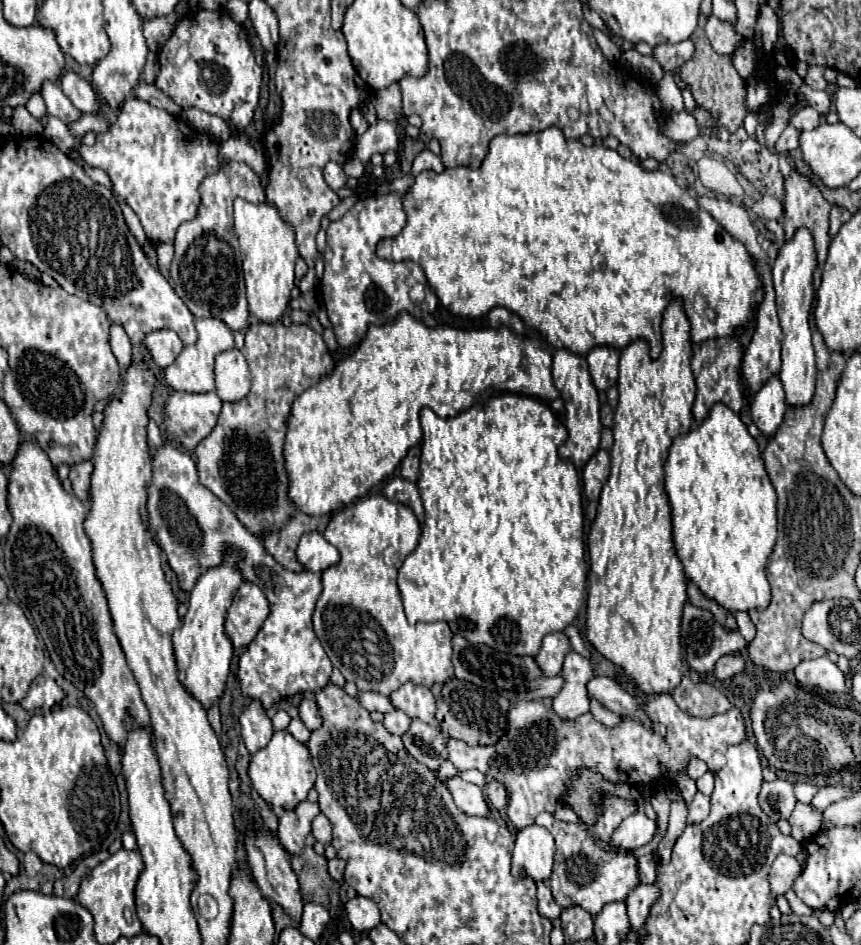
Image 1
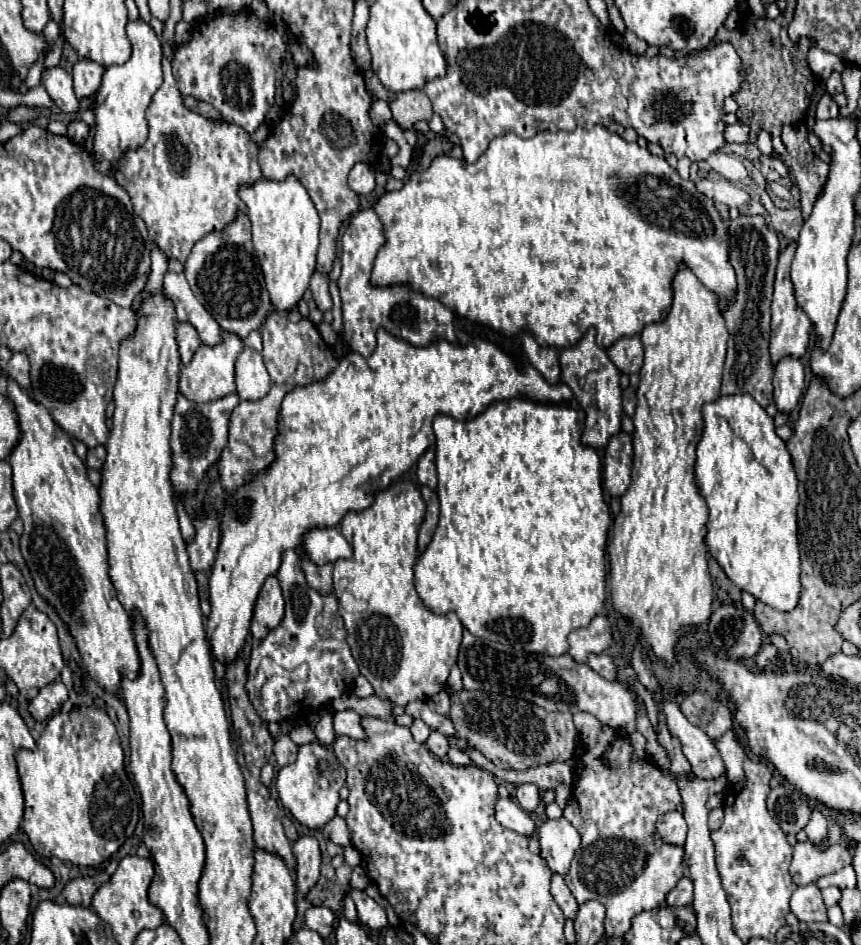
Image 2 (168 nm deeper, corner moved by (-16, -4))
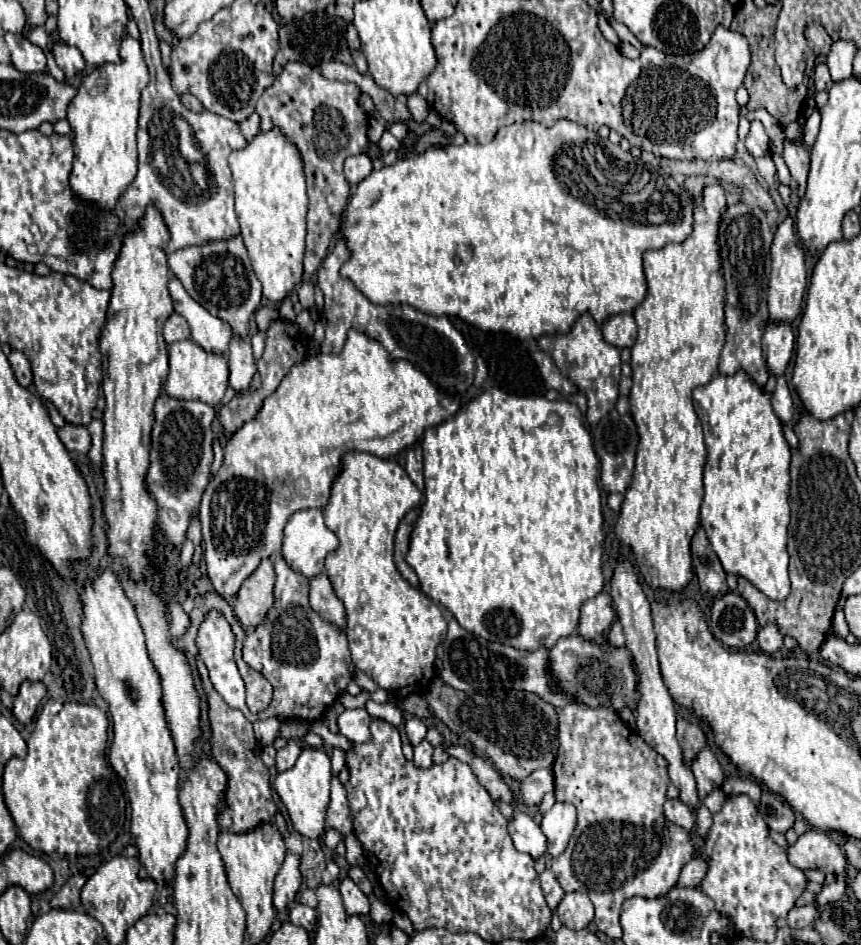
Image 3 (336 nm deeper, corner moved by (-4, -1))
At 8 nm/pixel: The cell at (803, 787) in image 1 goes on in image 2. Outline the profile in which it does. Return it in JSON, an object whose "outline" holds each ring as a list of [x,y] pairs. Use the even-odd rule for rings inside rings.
{"outline":[[[820,809],[812,811],[812,819],[804,827],[804,831],[812,843],[820,843],[826,837],[826,817],[822,815]]]}

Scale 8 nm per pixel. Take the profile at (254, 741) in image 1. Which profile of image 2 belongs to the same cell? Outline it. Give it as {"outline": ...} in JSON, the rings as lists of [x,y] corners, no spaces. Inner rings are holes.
{"outline":[[[278,735],[278,739],[274,741],[274,757],[278,761],[278,765],[288,765],[296,759],[296,745],[292,743],[292,739],[288,735]]]}

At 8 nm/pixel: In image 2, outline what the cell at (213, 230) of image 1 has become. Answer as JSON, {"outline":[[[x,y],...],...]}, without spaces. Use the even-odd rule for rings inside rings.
{"outline":[[[244,211],[236,213],[234,221],[228,223],[222,231],[212,231],[194,245],[186,259],[184,275],[196,299],[210,311],[210,315],[224,331],[246,339],[250,331],[262,327],[272,305],[256,251],[252,247],[250,221]]]}

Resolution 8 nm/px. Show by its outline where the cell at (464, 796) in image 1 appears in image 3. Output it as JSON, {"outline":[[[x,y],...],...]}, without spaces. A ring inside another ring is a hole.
{"outline":[[[516,812],[510,820],[510,836],[514,840],[516,850],[532,856],[534,860],[546,856],[548,840],[544,838],[540,826],[524,812]]]}

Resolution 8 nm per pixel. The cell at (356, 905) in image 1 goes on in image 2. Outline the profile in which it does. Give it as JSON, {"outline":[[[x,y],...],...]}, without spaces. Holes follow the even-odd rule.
{"outline":[[[352,889],[350,891],[354,903],[356,903],[356,909],[358,909],[358,919],[362,925],[370,927],[370,929],[384,929],[388,925],[388,919],[386,919],[386,911],[374,901],[370,899],[364,891],[356,891]]]}

